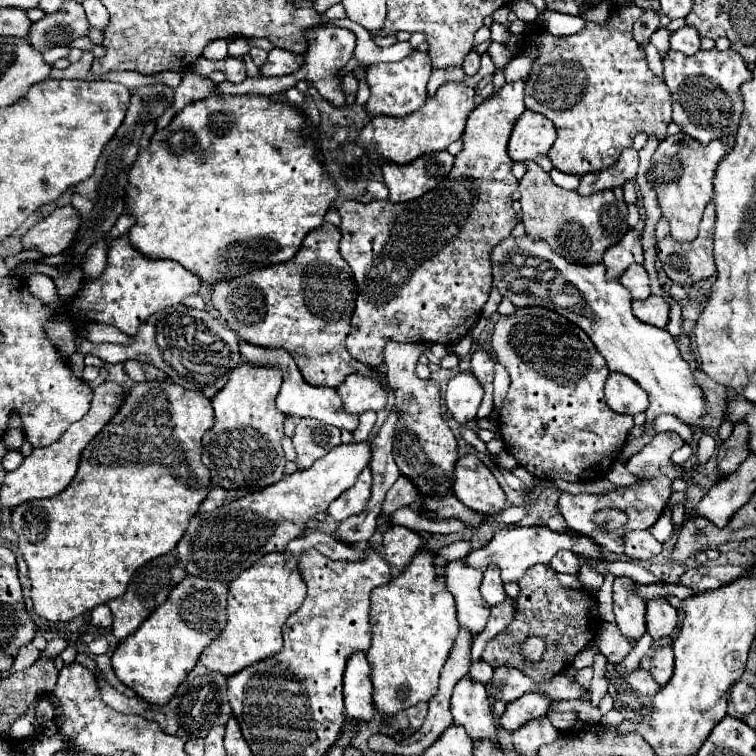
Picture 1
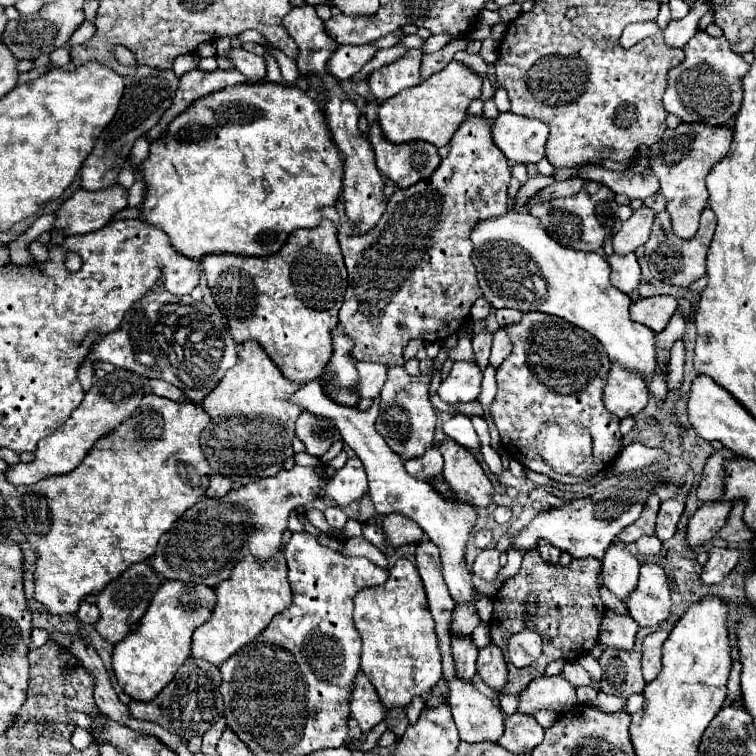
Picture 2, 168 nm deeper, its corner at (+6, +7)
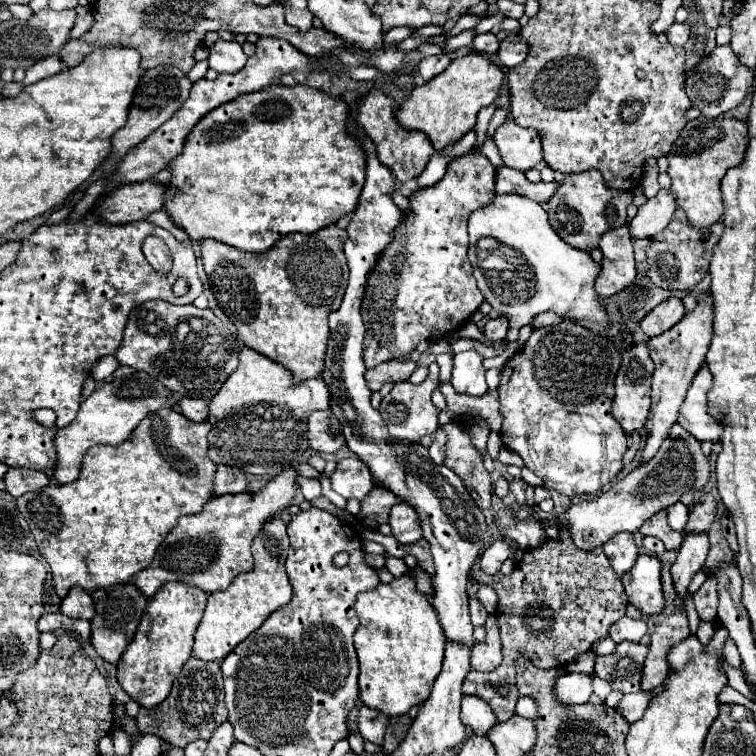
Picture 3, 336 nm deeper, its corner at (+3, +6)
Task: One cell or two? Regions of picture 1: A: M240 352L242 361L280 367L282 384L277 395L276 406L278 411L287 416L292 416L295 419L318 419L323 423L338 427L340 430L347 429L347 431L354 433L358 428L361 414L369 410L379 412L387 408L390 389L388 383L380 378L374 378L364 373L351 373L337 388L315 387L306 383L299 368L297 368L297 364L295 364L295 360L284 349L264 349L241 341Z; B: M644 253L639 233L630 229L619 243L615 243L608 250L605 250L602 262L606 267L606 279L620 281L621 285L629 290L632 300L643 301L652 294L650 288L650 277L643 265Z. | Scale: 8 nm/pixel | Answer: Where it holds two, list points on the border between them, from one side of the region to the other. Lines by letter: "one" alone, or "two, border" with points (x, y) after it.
A: two, border (336, 388), (343, 407), (348, 412), (358, 416)
B: two, border (642, 264), (632, 263), (619, 276), (619, 279)

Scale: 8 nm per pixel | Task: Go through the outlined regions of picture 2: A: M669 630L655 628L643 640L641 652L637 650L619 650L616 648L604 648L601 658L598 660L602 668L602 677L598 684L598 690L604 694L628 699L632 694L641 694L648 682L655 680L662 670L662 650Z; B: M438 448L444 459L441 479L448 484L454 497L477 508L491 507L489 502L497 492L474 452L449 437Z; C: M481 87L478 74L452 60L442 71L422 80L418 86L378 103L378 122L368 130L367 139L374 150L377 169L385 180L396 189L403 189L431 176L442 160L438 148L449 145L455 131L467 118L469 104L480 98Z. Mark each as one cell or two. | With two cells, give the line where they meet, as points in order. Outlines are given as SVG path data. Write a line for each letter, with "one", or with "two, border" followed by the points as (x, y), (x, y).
A: two, border (641, 652), (641, 673), (647, 682)
B: one
C: two, border (377, 122), (380, 132), (392, 143), (424, 140), (432, 143), (437, 149)

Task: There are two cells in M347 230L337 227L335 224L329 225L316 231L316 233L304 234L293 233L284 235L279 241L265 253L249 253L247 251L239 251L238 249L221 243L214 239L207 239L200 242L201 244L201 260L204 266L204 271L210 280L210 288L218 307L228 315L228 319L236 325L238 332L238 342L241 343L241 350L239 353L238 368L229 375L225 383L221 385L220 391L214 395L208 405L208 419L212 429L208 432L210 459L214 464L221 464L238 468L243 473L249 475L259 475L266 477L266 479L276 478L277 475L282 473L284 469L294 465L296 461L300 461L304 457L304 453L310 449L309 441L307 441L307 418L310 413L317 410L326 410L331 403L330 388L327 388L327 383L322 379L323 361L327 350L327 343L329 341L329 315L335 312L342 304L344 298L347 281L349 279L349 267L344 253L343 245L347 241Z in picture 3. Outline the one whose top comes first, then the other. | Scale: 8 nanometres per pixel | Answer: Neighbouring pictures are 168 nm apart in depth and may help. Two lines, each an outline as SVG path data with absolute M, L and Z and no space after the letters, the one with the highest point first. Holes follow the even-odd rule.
M333 224L316 233L284 235L265 253L239 251L214 239L200 242L201 260L210 280L210 288L218 307L236 325L238 342L290 369L294 384L322 374L329 341L329 315L342 304L349 279L349 267L343 248L347 238L347 230Z
M241 346L238 360L238 368L229 375L208 405L207 421L212 425L207 436L208 454L214 464L231 466L241 469L247 475L259 475L273 480L284 469L300 461L311 448L307 441L307 418L313 411L329 408L330 388L327 388L322 376L294 384L290 369L276 364L276 361L250 347Z

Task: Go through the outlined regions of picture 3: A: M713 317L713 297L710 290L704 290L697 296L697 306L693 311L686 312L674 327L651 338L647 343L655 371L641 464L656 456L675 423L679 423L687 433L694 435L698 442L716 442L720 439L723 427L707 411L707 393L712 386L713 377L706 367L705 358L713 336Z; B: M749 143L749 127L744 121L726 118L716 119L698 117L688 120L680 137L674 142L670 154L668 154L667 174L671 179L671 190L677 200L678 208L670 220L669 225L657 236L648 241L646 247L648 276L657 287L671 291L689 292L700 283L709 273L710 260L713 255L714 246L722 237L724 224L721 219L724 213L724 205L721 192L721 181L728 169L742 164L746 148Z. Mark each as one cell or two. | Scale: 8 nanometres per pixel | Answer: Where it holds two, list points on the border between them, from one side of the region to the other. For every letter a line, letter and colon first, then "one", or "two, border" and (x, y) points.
A: two, border (704, 364), (691, 378), (682, 402), (681, 411), (677, 417), (677, 422)
B: two, border (678, 208), (683, 210), (685, 217), (694, 227), (705, 227), (720, 222)

